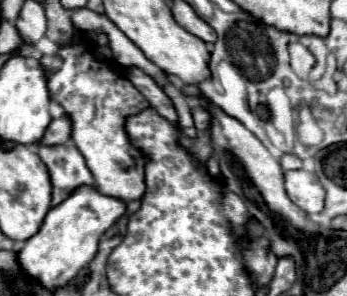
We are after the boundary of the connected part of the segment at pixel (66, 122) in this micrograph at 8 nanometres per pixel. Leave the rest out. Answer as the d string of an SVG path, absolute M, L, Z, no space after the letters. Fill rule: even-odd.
M61 115L59 119L53 119L49 123L41 143L59 145L59 143L67 143L69 139L71 139L71 119L69 119L69 115Z

